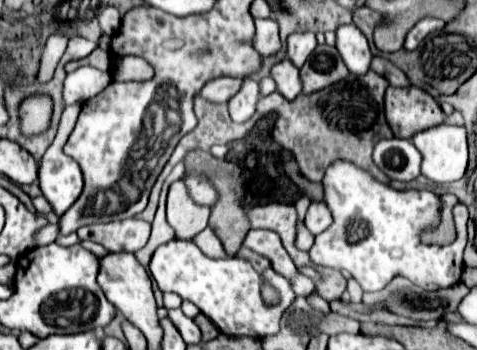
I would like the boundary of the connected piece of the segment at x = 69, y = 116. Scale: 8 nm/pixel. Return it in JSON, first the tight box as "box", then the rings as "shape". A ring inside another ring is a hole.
{"box":[38,104,84,216],"shape":[[[72,104],[72,106],[66,106],[64,112],[62,112],[62,120],[60,120],[60,126],[58,126],[58,134],[54,138],[54,142],[48,146],[48,150],[44,152],[42,160],[40,160],[40,170],[38,170],[38,182],[40,182],[40,190],[44,194],[44,198],[50,202],[50,206],[54,208],[54,212],[58,216],[62,216],[72,204],[74,200],[78,200],[78,196],[82,194],[82,188],[84,188],[84,176],[82,176],[82,170],[78,168],[78,164],[74,160],[70,160],[70,156],[66,156],[62,152],[62,146],[64,142],[68,140],[76,120],[78,120],[78,114],[80,114],[80,104]]]}

